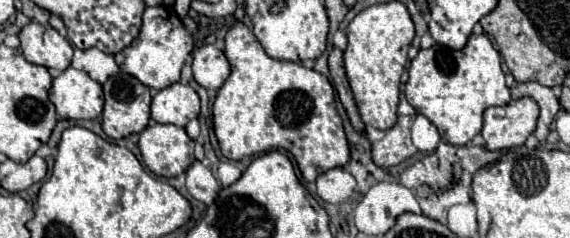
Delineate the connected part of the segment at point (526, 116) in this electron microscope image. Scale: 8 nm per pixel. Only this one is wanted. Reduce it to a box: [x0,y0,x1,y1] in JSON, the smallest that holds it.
[482,96,540,150]

